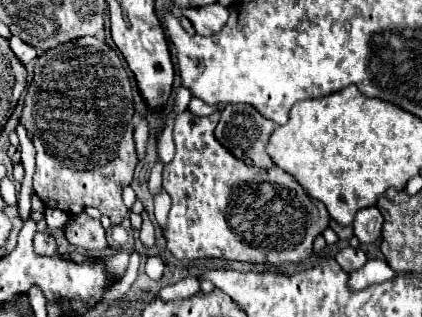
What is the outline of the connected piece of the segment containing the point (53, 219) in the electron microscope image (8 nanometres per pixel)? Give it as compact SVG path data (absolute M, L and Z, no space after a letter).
M46 209L44 211L44 219L46 219L48 227L62 227L68 221L68 215L58 211L58 209Z

